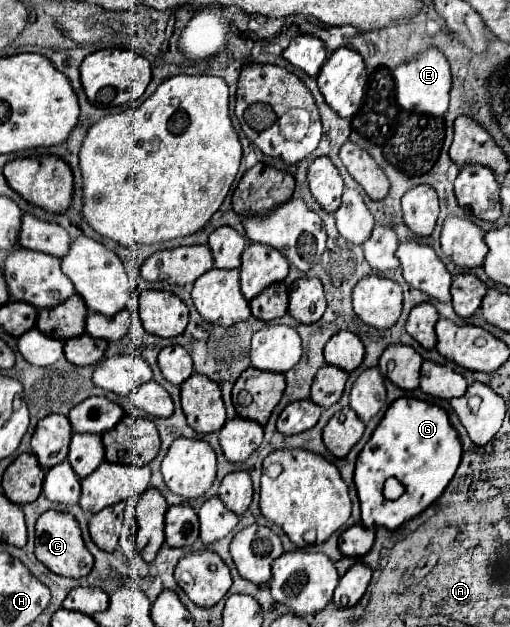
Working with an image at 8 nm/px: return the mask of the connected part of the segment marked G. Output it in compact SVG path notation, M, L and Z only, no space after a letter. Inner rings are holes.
M416 397L396 399L384 413L380 425L376 427L356 461L354 481L360 497L364 527L382 525L386 529L396 529L404 521L420 515L442 495L458 469L460 457L460 437L442 407ZM388 477L400 479L406 487L406 493L396 501L388 501L382 495L384 481Z

